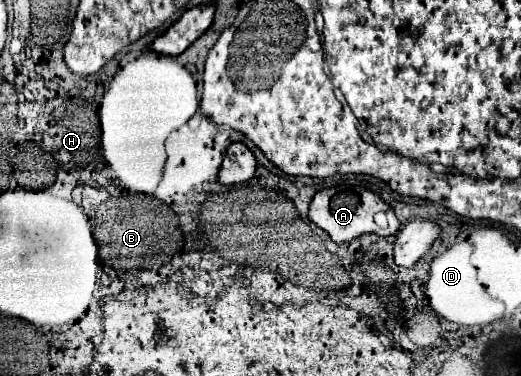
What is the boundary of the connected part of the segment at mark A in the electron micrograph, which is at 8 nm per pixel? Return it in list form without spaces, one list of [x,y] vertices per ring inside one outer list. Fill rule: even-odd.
[[[336,185],[336,187],[328,187],[328,189],[322,189],[314,195],[312,203],[310,203],[310,213],[308,217],[318,225],[322,227],[336,243],[348,243],[352,241],[354,237],[362,235],[362,233],[376,233],[376,235],[394,235],[396,229],[400,229],[400,223],[396,219],[396,213],[394,209],[374,191],[358,185],[358,187],[346,187],[346,185]],[[378,211],[386,211],[388,213],[388,227],[386,229],[380,229],[376,223],[374,223],[374,213]]]

